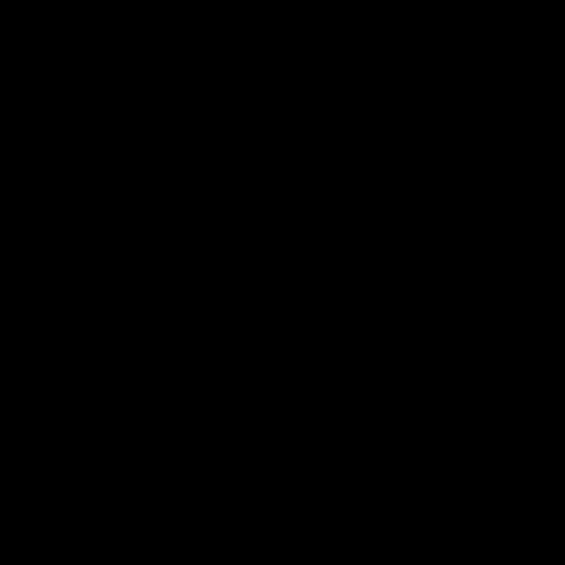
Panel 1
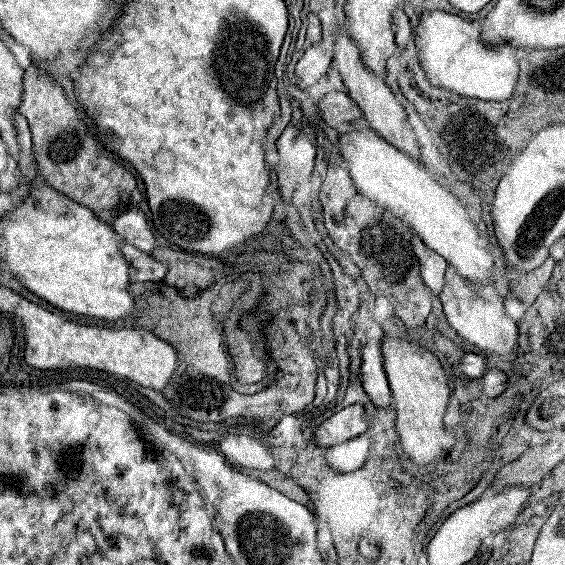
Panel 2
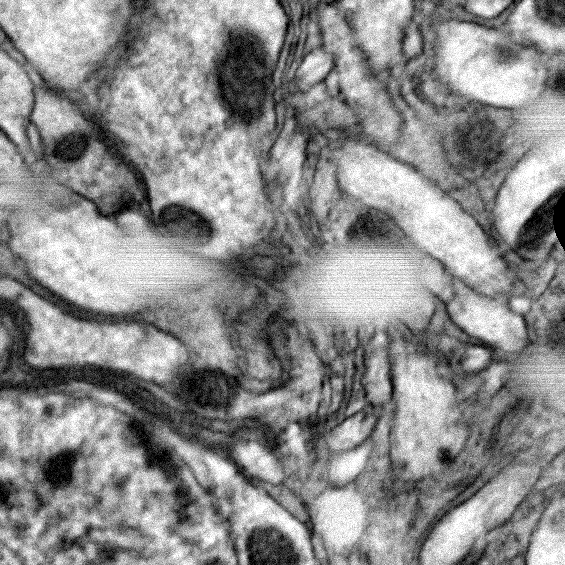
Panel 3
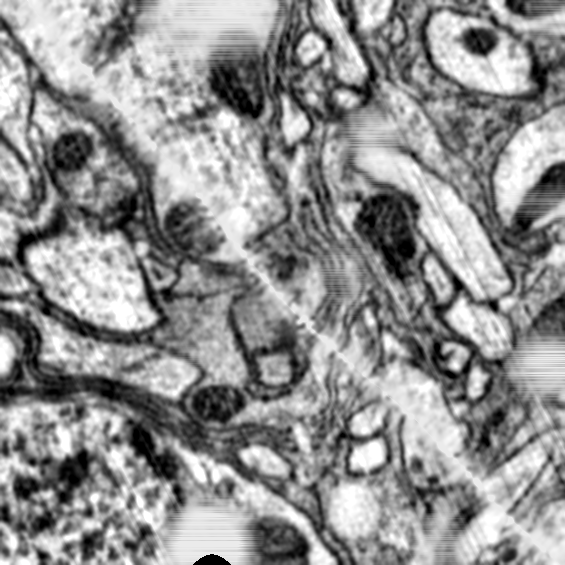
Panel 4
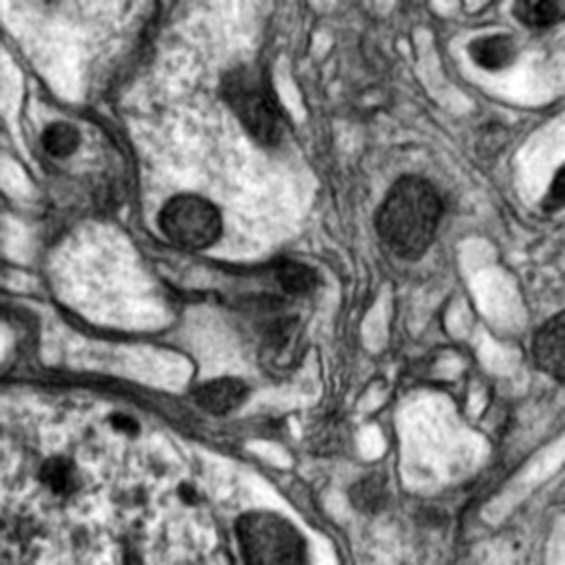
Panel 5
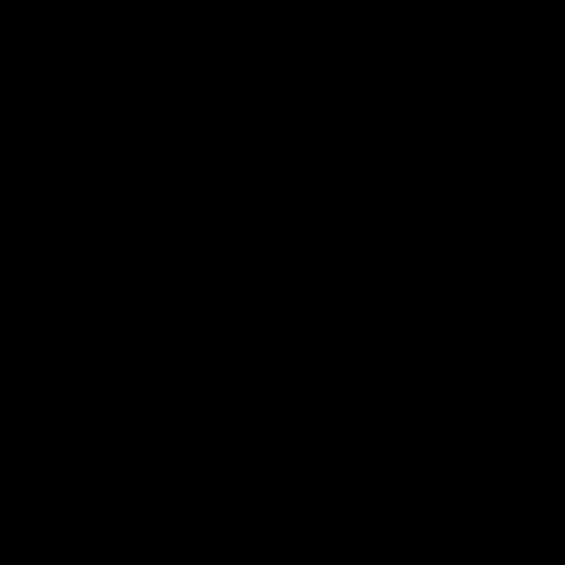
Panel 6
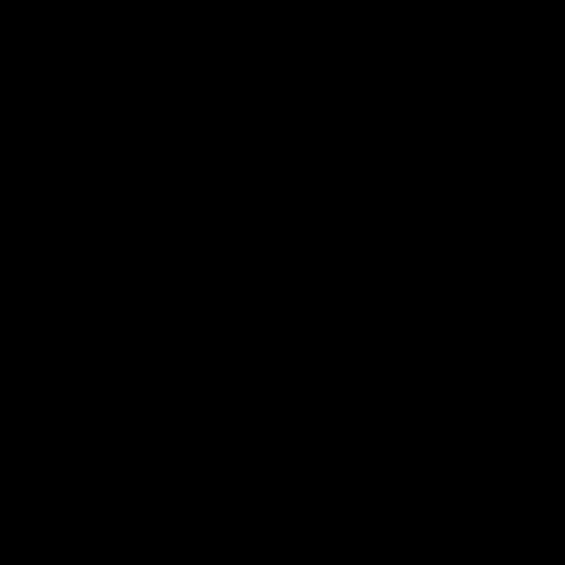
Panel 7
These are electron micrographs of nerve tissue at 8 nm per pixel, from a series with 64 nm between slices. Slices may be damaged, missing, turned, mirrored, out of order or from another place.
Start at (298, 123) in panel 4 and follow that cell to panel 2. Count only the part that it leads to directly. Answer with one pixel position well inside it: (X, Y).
(298, 153)

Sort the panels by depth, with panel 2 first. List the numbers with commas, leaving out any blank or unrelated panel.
2, 3, 4, 5

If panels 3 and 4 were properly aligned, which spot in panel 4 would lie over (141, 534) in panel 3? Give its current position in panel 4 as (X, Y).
(145, 529)

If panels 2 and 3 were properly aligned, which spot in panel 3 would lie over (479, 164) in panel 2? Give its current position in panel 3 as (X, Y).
(479, 171)

